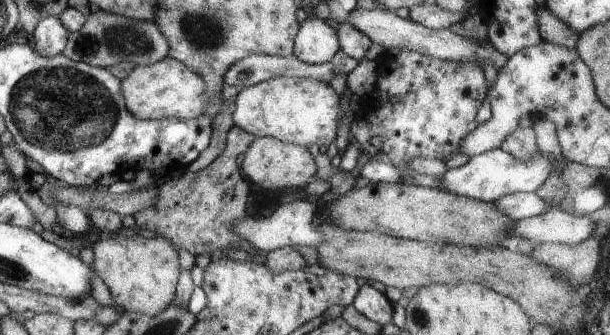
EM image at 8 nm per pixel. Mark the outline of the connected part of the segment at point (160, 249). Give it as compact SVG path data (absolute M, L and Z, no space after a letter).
M146 233L120 239L103 237L91 248L95 254L92 269L109 288L113 301L125 312L157 317L175 302L180 265L178 251L169 239Z

